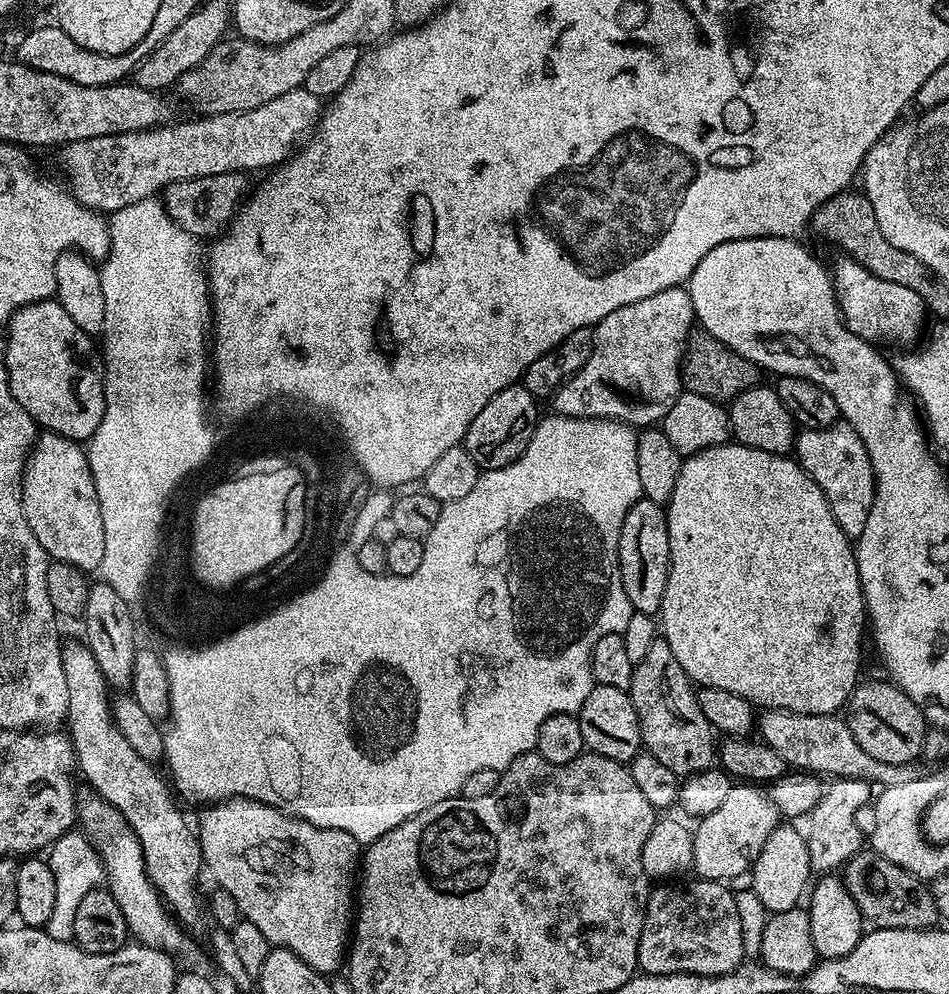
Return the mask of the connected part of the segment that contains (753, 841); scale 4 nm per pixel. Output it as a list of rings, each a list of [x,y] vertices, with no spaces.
[[[748,782],[733,783],[730,794],[726,794],[726,802],[722,802],[722,806],[718,806],[718,810],[714,810],[714,814],[703,817],[697,823],[700,825],[697,828],[695,826],[692,832],[693,860],[690,867],[691,871],[699,879],[718,880],[721,882],[732,882],[735,876],[740,876],[743,872],[745,875],[758,858],[767,838],[777,828],[777,825],[781,823],[781,820],[782,817],[779,810],[774,806],[774,802],[770,802],[770,798],[763,787],[753,786]]]

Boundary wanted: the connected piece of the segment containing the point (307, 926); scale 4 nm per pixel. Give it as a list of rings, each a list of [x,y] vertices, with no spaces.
[[[234,796],[230,800],[221,800],[205,808],[208,809],[205,810],[204,817],[200,820],[200,828],[198,824],[200,852],[204,856],[204,868],[207,875],[209,872],[216,879],[214,881],[215,887],[230,890],[230,894],[234,894],[234,902],[238,902],[241,917],[254,922],[254,926],[258,926],[258,930],[262,930],[262,934],[266,934],[269,945],[285,948],[298,954],[298,958],[302,958],[302,962],[306,962],[316,972],[336,974],[332,972],[338,971],[339,968],[341,971],[346,960],[346,953],[350,948],[350,925],[354,920],[354,893],[358,888],[358,869],[362,864],[362,845],[353,836],[346,834],[346,830],[319,828],[310,822],[298,819],[296,816],[288,815],[287,811],[257,800],[251,800],[245,796]]]

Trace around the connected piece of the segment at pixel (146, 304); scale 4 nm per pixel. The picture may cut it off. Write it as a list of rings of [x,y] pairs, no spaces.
[[[153,198],[153,199],[151,199],[151,200],[143,200],[143,201],[142,201],[142,202],[130,202],[130,206],[122,206],[122,210],[118,210],[118,211],[117,211],[117,212],[113,212],[113,213],[111,213],[111,216],[110,216],[110,219],[109,219],[109,220],[108,220],[108,229],[109,229],[109,230],[110,230],[110,250],[109,250],[109,251],[108,251],[108,257],[106,257],[106,259],[105,259],[105,260],[104,260],[104,261],[102,261],[102,263],[101,263],[101,264],[100,264],[100,265],[99,265],[99,270],[100,270],[100,281],[101,281],[101,282],[102,282],[102,294],[103,294],[103,295],[104,295],[104,297],[105,297],[105,298],[106,298],[106,322],[105,322],[105,323],[104,323],[104,331],[103,331],[103,333],[102,333],[102,341],[103,341],[103,340],[104,340],[104,348],[103,348],[103,344],[102,344],[102,363],[103,363],[103,365],[104,365],[104,413],[103,413],[103,414],[102,414],[102,422],[101,422],[101,423],[100,423],[100,425],[99,425],[99,426],[98,426],[98,430],[94,430],[94,434],[93,434],[93,435],[92,435],[92,437],[90,437],[90,438],[89,438],[89,440],[87,440],[87,442],[86,442],[86,451],[87,451],[87,453],[88,453],[88,465],[89,465],[89,466],[90,466],[90,474],[91,474],[91,475],[92,475],[92,477],[93,477],[93,478],[94,478],[94,490],[98,490],[98,506],[99,506],[99,507],[100,507],[100,509],[101,509],[101,510],[102,510],[102,530],[106,530],[106,554],[102,554],[102,562],[101,562],[101,563],[100,563],[100,567],[99,567],[99,569],[98,569],[98,572],[99,572],[99,575],[101,575],[101,574],[102,574],[102,575],[104,575],[104,576],[101,576],[101,577],[102,577],[102,580],[103,580],[103,583],[105,583],[105,584],[109,584],[109,585],[110,585],[110,586],[114,586],[114,590],[118,590],[118,594],[122,594],[122,598],[123,598],[123,599],[124,599],[124,600],[127,600],[127,601],[129,601],[129,602],[136,602],[136,599],[138,599],[138,598],[139,598],[139,596],[140,596],[140,599],[141,599],[141,596],[142,596],[142,593],[143,593],[143,592],[144,592],[144,591],[145,591],[145,588],[146,588],[146,585],[147,585],[147,584],[148,584],[148,583],[149,583],[149,579],[150,579],[150,573],[151,573],[151,572],[152,572],[152,571],[153,571],[153,568],[154,568],[154,557],[155,557],[155,556],[156,556],[156,555],[157,555],[157,547],[158,547],[158,545],[159,545],[159,543],[160,543],[160,541],[161,541],[161,539],[162,539],[162,538],[161,538],[161,534],[162,534],[162,527],[161,527],[161,525],[160,525],[160,523],[159,523],[159,521],[160,521],[160,514],[161,514],[161,505],[162,505],[162,504],[163,504],[163,503],[169,503],[169,500],[170,500],[170,497],[171,497],[171,496],[172,496],[172,492],[171,492],[171,487],[172,487],[172,484],[174,484],[174,483],[175,483],[175,479],[176,479],[176,477],[180,477],[180,475],[181,475],[181,473],[184,473],[184,472],[187,472],[187,471],[188,471],[188,469],[189,469],[189,468],[192,468],[192,466],[193,466],[193,465],[196,465],[196,463],[197,463],[197,461],[199,461],[199,460],[202,460],[202,459],[203,459],[203,458],[204,458],[204,456],[205,456],[205,452],[208,452],[208,444],[209,444],[209,436],[208,436],[208,430],[207,430],[207,428],[205,428],[205,423],[204,423],[204,418],[203,418],[203,417],[202,417],[202,416],[200,416],[200,413],[201,413],[201,412],[202,412],[202,411],[203,411],[203,397],[202,397],[202,395],[201,395],[201,381],[202,381],[202,380],[203,380],[203,372],[204,372],[204,343],[206,343],[206,342],[207,342],[207,341],[208,341],[208,339],[209,339],[209,338],[210,338],[210,325],[211,325],[211,323],[212,323],[212,293],[211,293],[211,292],[209,292],[209,290],[208,290],[208,273],[207,273],[207,271],[206,271],[206,268],[205,268],[205,264],[206,264],[206,260],[205,260],[205,257],[204,257],[204,256],[203,256],[203,255],[202,255],[202,248],[201,248],[201,252],[200,252],[200,244],[201,244],[201,241],[200,241],[200,240],[199,240],[199,239],[197,239],[197,237],[194,237],[194,236],[191,236],[191,235],[190,235],[190,234],[189,234],[189,232],[187,232],[187,231],[186,231],[186,230],[182,230],[182,229],[181,229],[181,228],[180,228],[180,227],[179,227],[179,226],[178,226],[178,225],[177,225],[177,224],[176,224],[176,223],[174,223],[174,221],[172,221],[172,219],[170,219],[170,217],[169,217],[169,216],[168,216],[168,212],[167,212],[167,210],[166,210],[166,209],[164,209],[164,205],[163,205],[163,203],[161,203],[161,201],[160,201],[160,200],[159,200],[159,199],[156,199],[156,198]]]

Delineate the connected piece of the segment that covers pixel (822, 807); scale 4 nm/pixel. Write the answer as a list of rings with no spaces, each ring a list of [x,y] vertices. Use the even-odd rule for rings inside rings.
[[[836,778],[825,787],[820,795],[818,806],[808,813],[806,823],[806,839],[809,848],[809,860],[812,872],[816,874],[828,874],[833,870],[843,869],[848,859],[855,852],[861,851],[866,836],[860,833],[860,824],[856,821],[856,815],[869,807],[874,796],[873,785],[866,780],[846,780]],[[832,784],[832,785],[831,785]],[[869,799],[869,800],[868,800]]]

